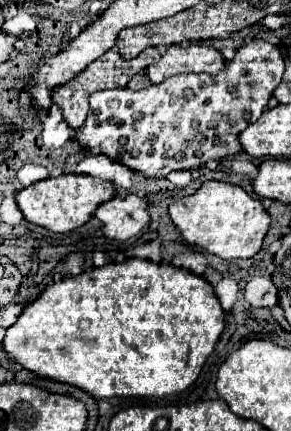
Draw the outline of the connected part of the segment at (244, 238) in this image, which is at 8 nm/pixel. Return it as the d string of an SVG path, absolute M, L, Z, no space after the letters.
M220 181L202 183L194 195L174 201L168 213L188 245L226 261L254 257L270 227L270 217L258 199L252 199L242 187Z

